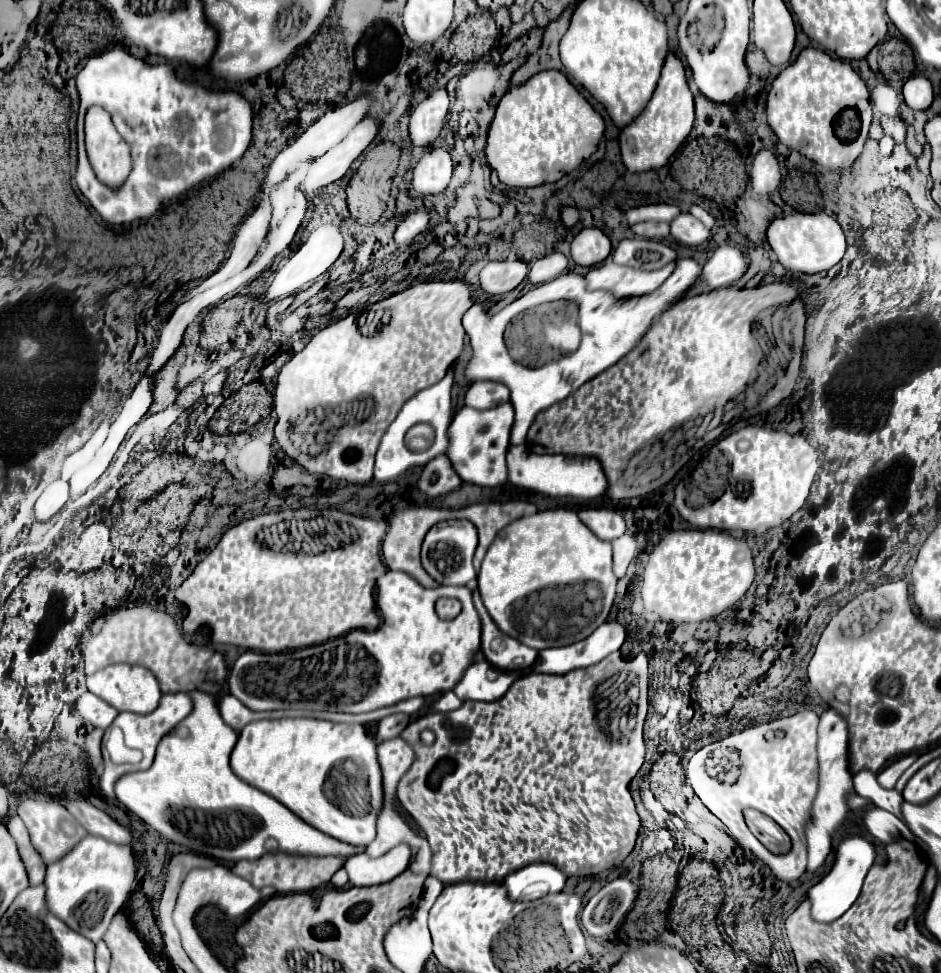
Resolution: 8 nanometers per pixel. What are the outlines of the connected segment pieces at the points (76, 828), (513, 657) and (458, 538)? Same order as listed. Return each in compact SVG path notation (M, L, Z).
M24 800L20 802L18 806L18 816L24 820L28 832L30 832L30 838L32 838L32 844L34 848L40 852L40 856L44 858L46 864L58 860L60 856L64 856L66 852L70 852L88 832L78 824L78 820L58 802L52 802L52 800Z
M494 620L492 626L482 626L482 652L486 660L498 670L526 670L538 656L538 650L528 648L500 632Z
M468 520L438 522L424 538L422 566L434 580L438 580L444 586L464 586L466 582L476 578L476 572L472 566L476 544L478 544L478 534L476 534L476 528Z

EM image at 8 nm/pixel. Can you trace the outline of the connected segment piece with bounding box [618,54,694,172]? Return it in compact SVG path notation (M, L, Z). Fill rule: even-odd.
M668 54L662 68L662 76L658 80L658 86L648 106L632 124L622 128L618 136L624 166L630 172L646 172L646 170L656 170L666 166L672 154L680 148L680 144L690 134L692 124L694 124L694 100L688 88L684 66L674 54Z

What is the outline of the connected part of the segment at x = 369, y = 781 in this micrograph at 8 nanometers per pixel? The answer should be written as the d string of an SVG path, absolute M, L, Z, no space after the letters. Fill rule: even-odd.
M394 714L386 716L378 722L374 736L368 736L362 724L336 724L328 720L316 718L280 718L280 720L258 720L246 724L240 734L238 742L230 756L230 766L238 778L248 782L250 786L270 794L286 808L290 808L296 816L300 816L306 824L314 826L316 830L352 844L364 846L370 844L376 836L376 820L384 806L384 792L382 792L382 770L378 764L376 748L378 742L384 738L396 738L410 722L410 716ZM352 778L366 778L366 788L352 790Z

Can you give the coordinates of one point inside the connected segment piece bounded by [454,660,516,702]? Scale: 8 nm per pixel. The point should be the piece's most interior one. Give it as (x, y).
(475, 685)

